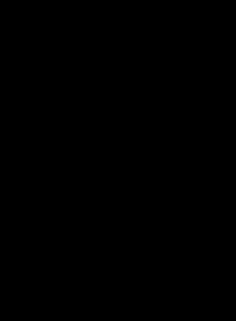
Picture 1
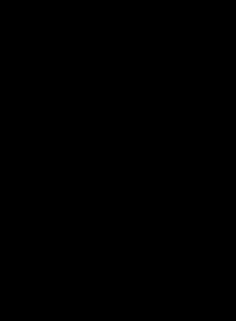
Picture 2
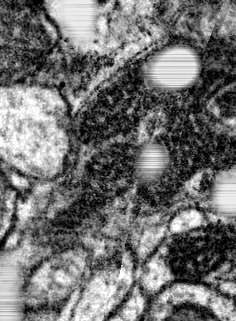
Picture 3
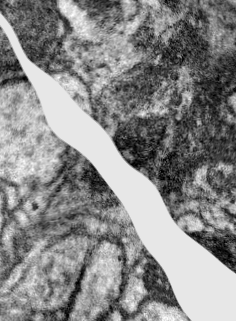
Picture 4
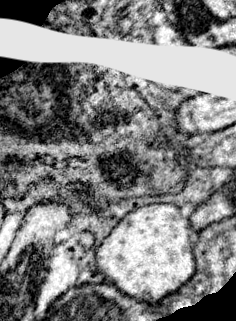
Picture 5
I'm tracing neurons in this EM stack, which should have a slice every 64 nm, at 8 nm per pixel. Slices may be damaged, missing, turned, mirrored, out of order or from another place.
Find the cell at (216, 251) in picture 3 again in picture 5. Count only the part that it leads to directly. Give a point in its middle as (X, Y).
(185, 9)

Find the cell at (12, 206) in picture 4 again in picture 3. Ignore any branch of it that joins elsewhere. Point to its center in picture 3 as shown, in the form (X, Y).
(20, 183)

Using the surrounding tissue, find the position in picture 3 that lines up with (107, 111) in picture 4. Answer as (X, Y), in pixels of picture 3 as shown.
(87, 131)

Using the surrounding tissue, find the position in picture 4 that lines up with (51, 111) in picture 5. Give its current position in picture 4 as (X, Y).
(230, 115)

